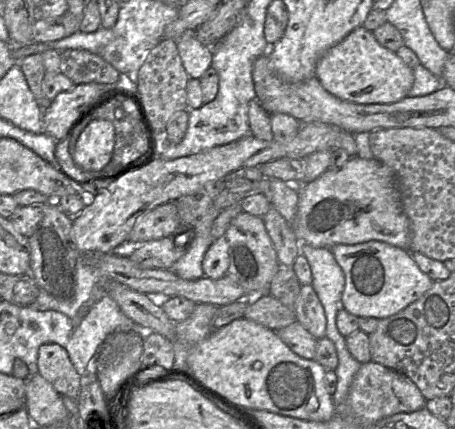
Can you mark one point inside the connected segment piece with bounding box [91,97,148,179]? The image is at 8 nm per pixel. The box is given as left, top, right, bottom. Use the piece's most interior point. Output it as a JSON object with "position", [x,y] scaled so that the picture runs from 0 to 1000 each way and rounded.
{"position":[288,333]}

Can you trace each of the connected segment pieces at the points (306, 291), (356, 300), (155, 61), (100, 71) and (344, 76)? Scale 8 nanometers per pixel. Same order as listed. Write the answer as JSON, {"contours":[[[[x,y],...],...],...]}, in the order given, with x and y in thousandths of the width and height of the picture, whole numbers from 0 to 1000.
{"contours":[[[[662,664],[648,702],[651,746],[697,793],[716,783],[719,741],[684,664]]],[[[837,562],[741,569],[725,578],[758,641],[754,718],[785,739],[842,744],[888,723],[923,697],[954,655],[908,606],[903,587]]],[[[356,89],[308,156],[301,186],[301,217],[341,308],[365,303],[371,277],[389,259],[413,254],[409,207],[415,184],[418,179],[402,156],[387,93]]],[[[182,114],[132,121],[132,168],[165,198],[200,191],[257,196],[266,170],[220,131]]],[[[798,61],[780,65],[749,98],[714,119],[695,149],[692,177],[736,226],[787,242],[857,242],[897,224],[910,193],[908,161],[873,126],[826,93]]]]}

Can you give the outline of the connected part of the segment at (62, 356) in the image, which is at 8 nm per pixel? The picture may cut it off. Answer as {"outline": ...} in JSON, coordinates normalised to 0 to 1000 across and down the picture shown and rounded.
{"outline":[[[95,802],[84,816],[84,872],[136,923],[169,932],[178,876],[169,869],[143,811],[127,802]]]}

